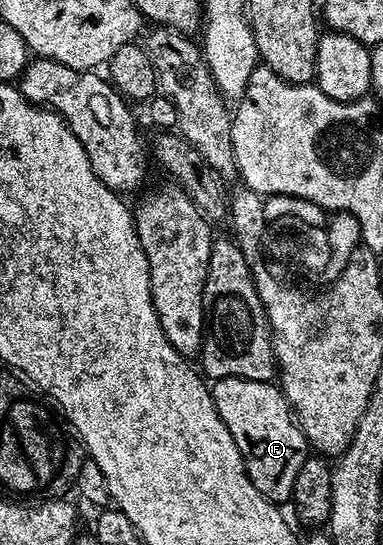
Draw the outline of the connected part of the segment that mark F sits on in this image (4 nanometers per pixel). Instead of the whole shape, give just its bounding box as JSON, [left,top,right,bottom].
[211,377,310,502]

